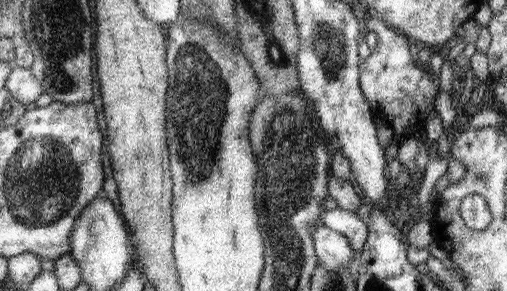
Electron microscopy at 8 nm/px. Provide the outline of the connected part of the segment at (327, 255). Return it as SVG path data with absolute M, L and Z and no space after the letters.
M318 224L316 228L312 228L312 240L315 242L320 265L331 271L337 271L342 265L349 265L354 260L349 240L328 226Z

